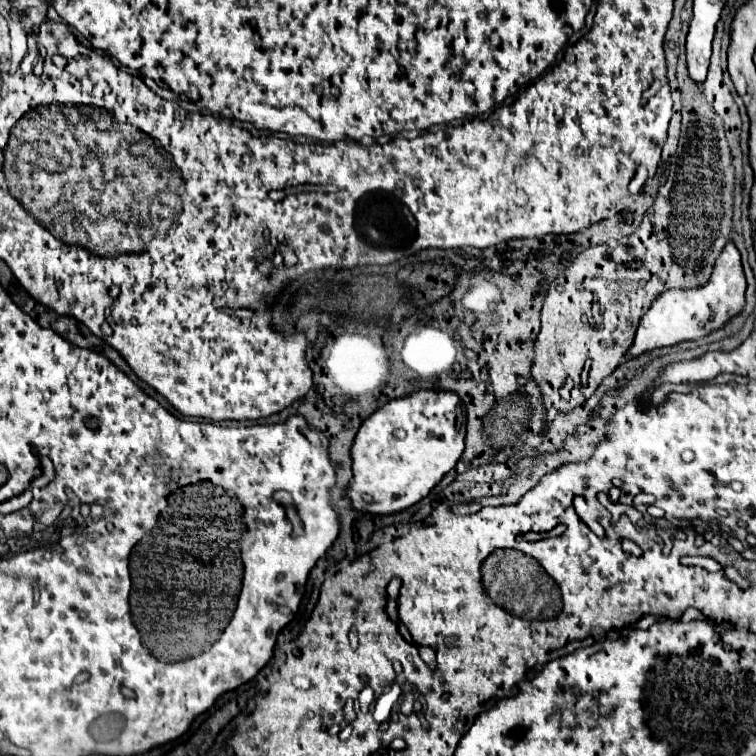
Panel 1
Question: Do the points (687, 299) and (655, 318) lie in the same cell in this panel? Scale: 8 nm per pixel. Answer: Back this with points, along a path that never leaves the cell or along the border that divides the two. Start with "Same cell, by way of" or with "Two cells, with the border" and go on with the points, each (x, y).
Same cell, by way of (670, 309)

